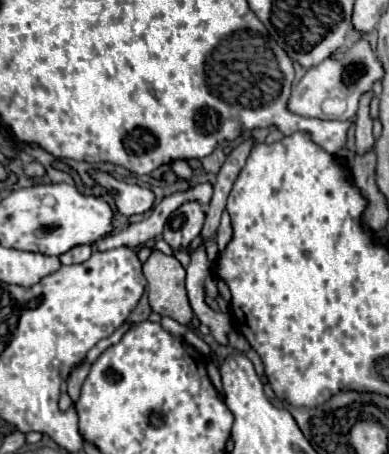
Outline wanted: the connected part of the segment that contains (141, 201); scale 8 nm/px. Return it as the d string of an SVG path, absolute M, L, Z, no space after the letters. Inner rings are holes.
M91 169L89 175L91 175L91 179L95 179L95 183L99 183L101 187L107 187L115 195L119 213L123 213L127 217L135 215L135 213L147 213L155 203L155 193L149 187L117 181L109 173L97 171L97 169Z

